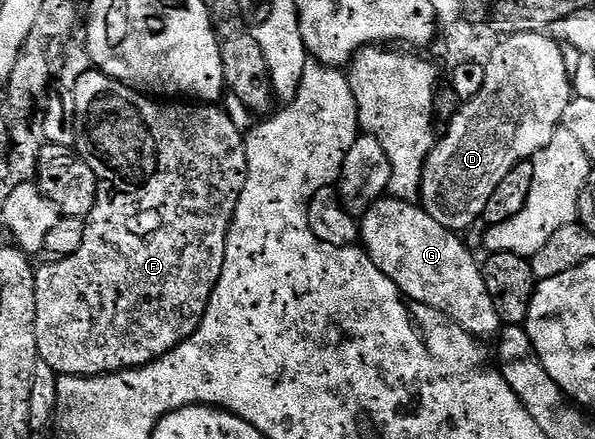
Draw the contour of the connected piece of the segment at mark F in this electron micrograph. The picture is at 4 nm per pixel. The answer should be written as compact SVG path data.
M94 67L81 75L76 83L74 92L76 99L76 141L74 148L77 150L79 156L85 159L85 163L89 163L89 167L93 167L93 175L97 179L97 199L95 200L93 211L85 219L87 223L85 227L85 239L81 243L80 249L73 251L73 255L69 255L69 259L49 261L40 264L35 270L35 286L37 287L37 351L39 352L39 359L44 360L45 363L49 363L49 367L58 375L64 377L101 377L105 373L120 373L123 369L140 369L142 365L153 363L157 358L174 351L181 342L189 339L189 335L193 335L193 331L197 331L197 327L201 325L201 319L205 315L209 299L217 287L217 279L221 279L221 267L225 267L227 232L231 226L232 219L235 218L239 196L245 187L245 179L247 178L247 146L244 134L233 123L231 116L215 103L168 103L166 100L156 99L154 96L144 95L140 90L133 89L130 85L123 84L122 81L114 81L112 77L100 73Z

